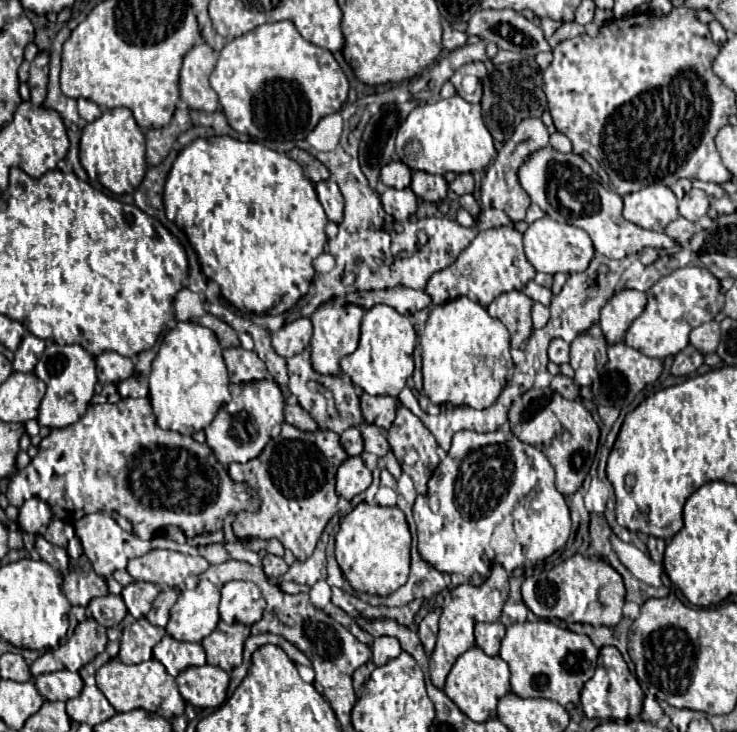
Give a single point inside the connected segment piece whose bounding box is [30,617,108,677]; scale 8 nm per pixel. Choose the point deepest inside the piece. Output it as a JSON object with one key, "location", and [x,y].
{"location":[89,639]}

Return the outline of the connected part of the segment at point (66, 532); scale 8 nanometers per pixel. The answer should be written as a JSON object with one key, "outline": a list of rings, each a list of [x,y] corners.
{"outline":[[[54,519],[50,523],[50,529],[44,533],[44,537],[54,543],[54,545],[60,545],[62,548],[66,548],[68,542],[75,537],[74,527],[71,523],[62,521],[60,519]]]}

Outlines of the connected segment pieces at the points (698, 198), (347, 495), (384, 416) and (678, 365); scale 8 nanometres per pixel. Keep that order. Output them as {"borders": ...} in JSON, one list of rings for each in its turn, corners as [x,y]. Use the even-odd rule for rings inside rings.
{"borders":[[[[690,189],[680,201],[680,215],[690,221],[696,221],[698,217],[706,215],[708,205],[710,205],[710,197],[702,189]]],[[[348,457],[338,467],[338,473],[336,473],[336,493],[338,493],[338,497],[344,497],[344,499],[350,501],[354,495],[368,489],[370,483],[372,483],[372,473],[364,465],[362,457]]],[[[362,393],[360,397],[360,409],[364,423],[388,429],[396,417],[396,399],[390,395],[368,395]]],[[[688,345],[688,347],[684,347],[680,353],[674,355],[674,363],[672,363],[672,367],[670,367],[670,373],[676,375],[676,377],[692,375],[702,363],[704,363],[702,353],[698,353],[692,345]]]]}

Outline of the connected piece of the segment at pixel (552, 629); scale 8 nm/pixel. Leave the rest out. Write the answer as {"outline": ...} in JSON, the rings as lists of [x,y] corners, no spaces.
{"outline":[[[550,621],[512,623],[500,645],[500,657],[510,667],[510,687],[518,697],[544,697],[560,705],[578,703],[582,685],[594,675],[598,649],[586,635],[572,633]]]}

